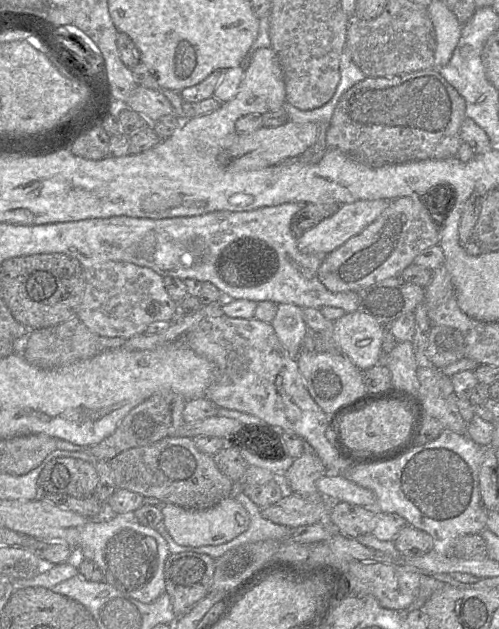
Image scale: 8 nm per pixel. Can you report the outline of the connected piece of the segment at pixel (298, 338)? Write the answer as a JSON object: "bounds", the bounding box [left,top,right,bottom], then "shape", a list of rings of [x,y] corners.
{"bounds":[271,304,308,358],"shape":[[[278,304],[271,325],[290,356],[297,358],[301,349],[305,348],[305,337],[308,335],[303,309],[294,304]]]}

